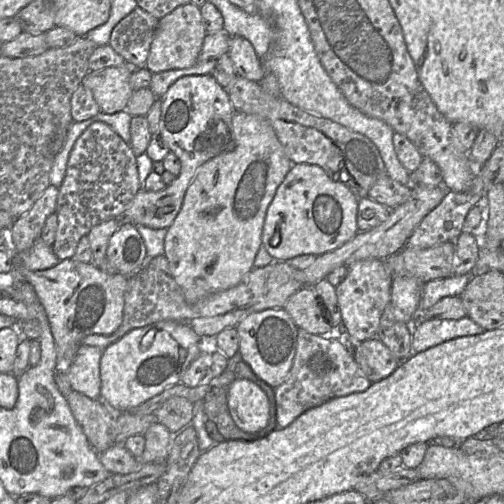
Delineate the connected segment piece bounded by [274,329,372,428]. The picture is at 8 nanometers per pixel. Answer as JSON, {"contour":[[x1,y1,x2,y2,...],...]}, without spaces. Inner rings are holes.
{"contour":[[298,330,297,348,286,380,275,389,276,426,286,428,307,410,352,393,364,392,372,382,353,358,353,351,335,335,320,336]]}

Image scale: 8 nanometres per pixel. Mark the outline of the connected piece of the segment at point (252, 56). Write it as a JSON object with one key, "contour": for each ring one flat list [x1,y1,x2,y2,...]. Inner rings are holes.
{"contour":[[232,36,228,53,238,76,255,82,262,80,266,68,248,39,241,36]]}

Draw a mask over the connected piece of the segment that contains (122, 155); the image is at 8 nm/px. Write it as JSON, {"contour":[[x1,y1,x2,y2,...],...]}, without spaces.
{"contour":[[94,121,77,138,70,153,66,174,56,203,58,218,52,249,58,259,70,259,82,236,96,225,111,218,120,218,141,189,136,155,108,124]]}

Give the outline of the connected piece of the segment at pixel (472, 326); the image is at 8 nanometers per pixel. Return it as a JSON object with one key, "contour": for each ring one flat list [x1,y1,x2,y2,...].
{"contour":[[467,316,458,320,436,318,420,320,413,327,412,355,455,338,478,335,484,331,485,329]]}

